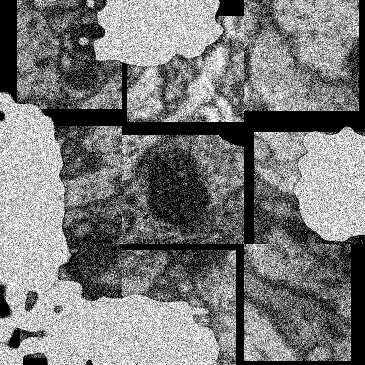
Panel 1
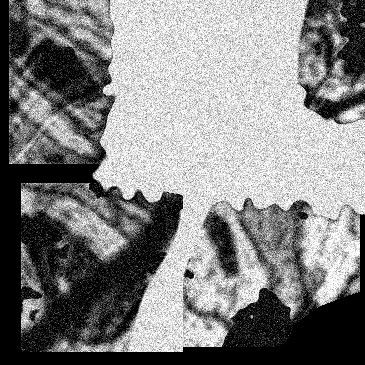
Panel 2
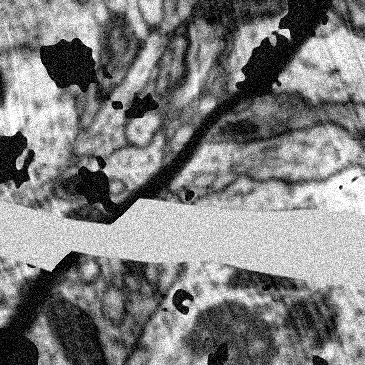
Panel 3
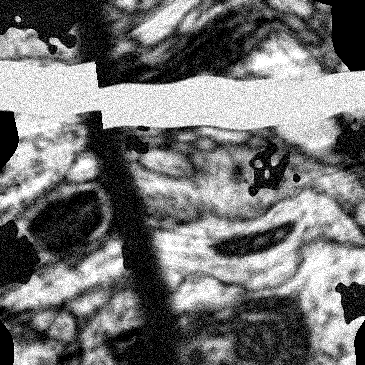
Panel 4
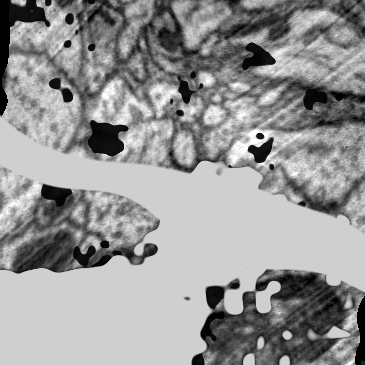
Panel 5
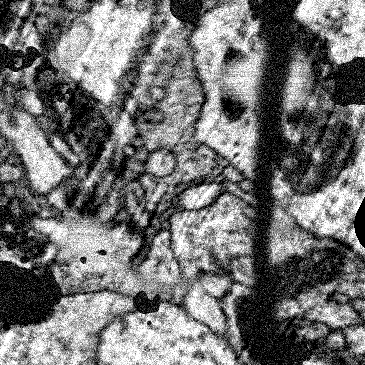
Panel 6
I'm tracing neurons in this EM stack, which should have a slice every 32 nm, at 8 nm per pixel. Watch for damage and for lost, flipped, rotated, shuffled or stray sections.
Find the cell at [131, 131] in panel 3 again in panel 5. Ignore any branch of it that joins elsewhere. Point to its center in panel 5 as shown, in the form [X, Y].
[158, 95]

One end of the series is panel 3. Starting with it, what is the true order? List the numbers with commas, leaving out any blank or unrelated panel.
3, 1, 5, 2, 6, 4

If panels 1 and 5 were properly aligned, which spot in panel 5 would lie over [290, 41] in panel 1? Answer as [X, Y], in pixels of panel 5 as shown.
[55, 70]

